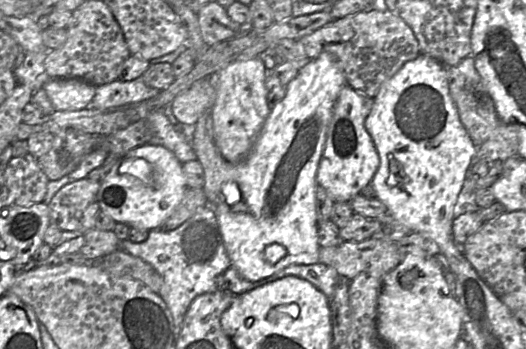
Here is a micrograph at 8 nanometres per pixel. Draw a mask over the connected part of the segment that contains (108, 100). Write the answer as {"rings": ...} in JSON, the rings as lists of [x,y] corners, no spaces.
{"rings":[[[142,76],[131,81],[115,80],[96,86],[96,94],[93,100],[84,109],[115,109],[126,104],[154,98],[160,92],[160,90],[146,85]]]}

